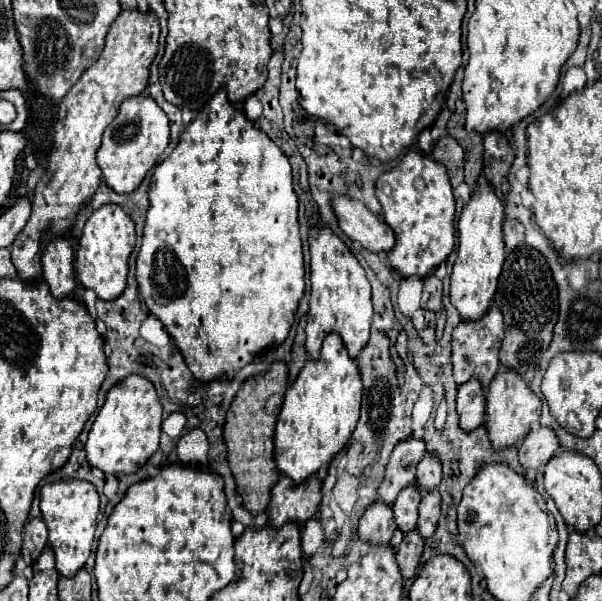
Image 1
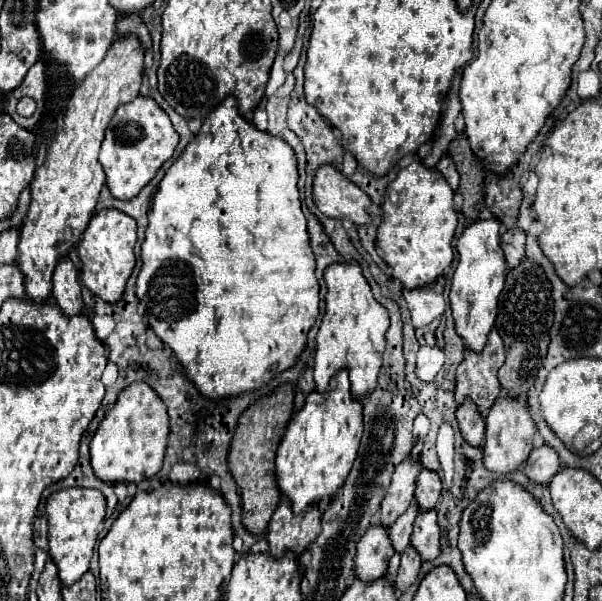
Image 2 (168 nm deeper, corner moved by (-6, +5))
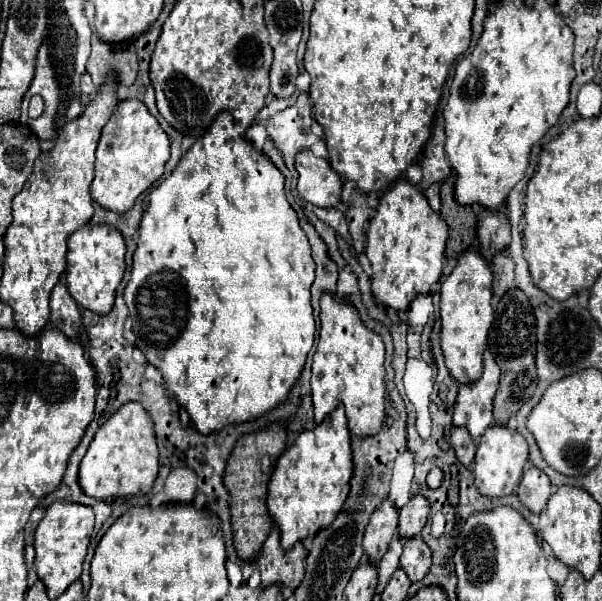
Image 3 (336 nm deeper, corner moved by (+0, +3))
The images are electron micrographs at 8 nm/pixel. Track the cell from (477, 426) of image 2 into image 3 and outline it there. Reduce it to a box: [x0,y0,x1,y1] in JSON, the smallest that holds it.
[452,428,476,466]

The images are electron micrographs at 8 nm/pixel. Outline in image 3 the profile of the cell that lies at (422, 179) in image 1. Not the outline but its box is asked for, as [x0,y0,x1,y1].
[366,180,448,312]

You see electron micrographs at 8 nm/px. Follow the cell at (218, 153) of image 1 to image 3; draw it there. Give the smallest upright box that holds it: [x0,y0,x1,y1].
[124,112,316,434]

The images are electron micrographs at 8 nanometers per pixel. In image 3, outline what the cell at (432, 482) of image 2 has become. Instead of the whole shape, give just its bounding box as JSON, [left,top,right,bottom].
[398,494,430,538]

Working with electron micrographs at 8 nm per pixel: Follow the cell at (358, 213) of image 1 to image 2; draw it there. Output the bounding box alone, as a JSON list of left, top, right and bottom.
[312,164,372,224]

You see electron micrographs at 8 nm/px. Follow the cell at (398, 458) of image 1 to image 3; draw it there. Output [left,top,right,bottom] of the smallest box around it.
[364,498,400,562]

